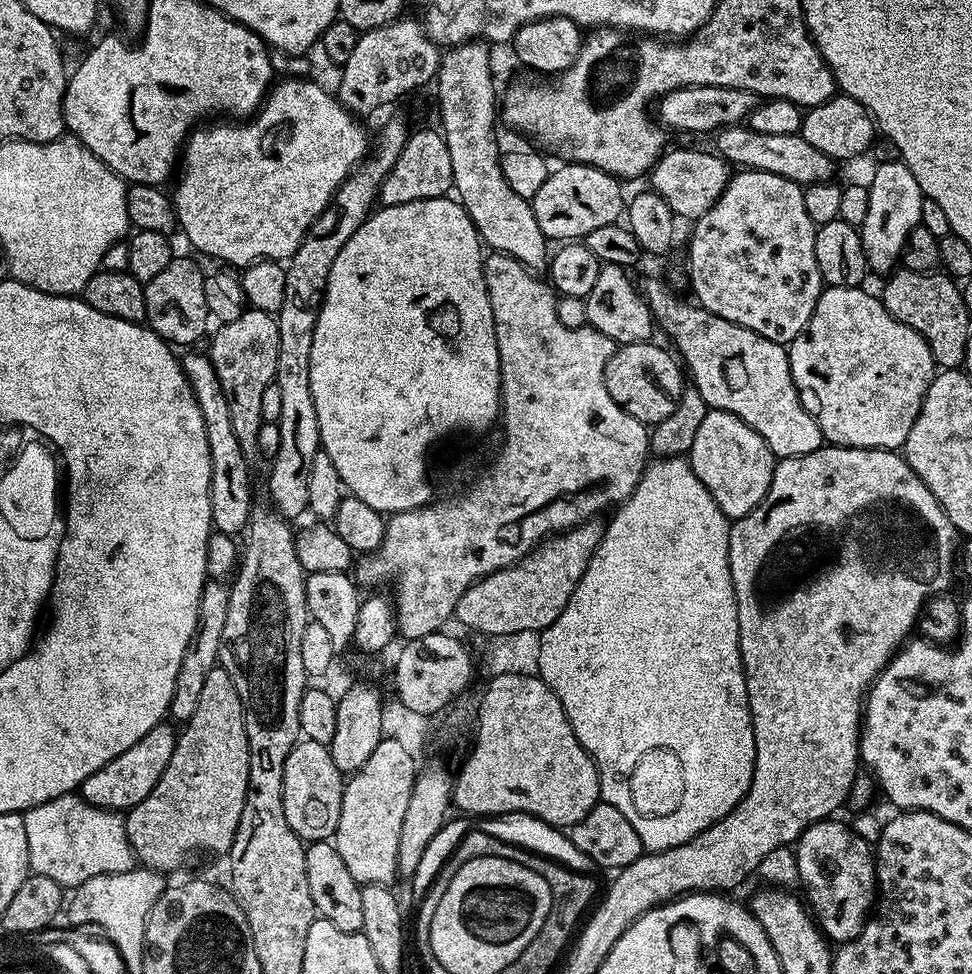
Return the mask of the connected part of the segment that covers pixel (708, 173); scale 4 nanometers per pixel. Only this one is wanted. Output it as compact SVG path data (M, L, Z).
M676 148L665 151L664 155L652 165L650 173L651 191L666 198L666 206L681 221L694 222L718 202L722 190L726 190L730 175L730 165L715 151L703 152L700 148Z

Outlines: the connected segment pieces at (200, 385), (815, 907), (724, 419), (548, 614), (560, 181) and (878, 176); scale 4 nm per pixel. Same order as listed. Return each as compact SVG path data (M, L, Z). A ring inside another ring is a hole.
M192 352L182 360L184 373L194 390L194 398L202 410L202 418L206 422L206 434L210 442L210 458L212 459L212 481L210 482L210 506L212 507L212 526L215 531L229 534L240 534L248 527L248 516L252 512L252 480L248 477L249 457L238 446L238 438L234 438L234 429L230 426L230 410L226 407L226 394L222 394L222 386L218 382L218 374L214 374L214 366L207 355Z
M840 818L811 824L796 841L794 849L802 887L808 891L807 907L825 937L841 945L863 930L873 911L878 889L873 845L864 841L847 823L836 819Z
M710 410L698 426L698 435L694 437L694 446L690 453L690 463L694 474L710 490L714 502L726 514L729 521L741 520L766 498L770 490L772 475L776 469L778 457L772 453L770 446L746 422L734 414Z
M600 522L579 524L577 528L570 528L566 532L559 533L541 540L528 555L524 556L516 564L509 568L499 568L494 574L483 576L478 582L474 582L458 598L456 607L455 623L469 628L472 632L481 632L484 638L500 634L515 634L522 630L530 630L541 633L548 628L562 614L566 602L570 602L570 594L578 586L582 574L586 574L586 566L596 553L596 547L600 545L600 539L604 536L605 525Z
M564 162L561 165L557 172L556 169L549 171L546 182L542 182L542 190L538 190L530 201L534 218L538 218L545 238L555 242L576 242L590 234L590 230L610 226L625 215L626 195L620 189L622 184L617 177L588 164Z
M893 158L889 164L880 164L868 184L870 207L866 209L866 222L858 225L862 246L866 250L869 269L873 273L888 274L901 263L904 245L915 227L921 225L922 202L925 195L914 182L914 174L899 159Z

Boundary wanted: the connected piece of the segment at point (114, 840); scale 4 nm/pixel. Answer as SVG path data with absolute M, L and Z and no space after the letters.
M69 794L34 806L23 817L29 869L37 876L54 878L65 890L73 890L98 875L118 874L137 867L124 816L119 811L95 808L79 794Z

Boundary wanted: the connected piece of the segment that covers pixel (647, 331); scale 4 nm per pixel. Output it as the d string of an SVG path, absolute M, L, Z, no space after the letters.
M601 264L598 270L598 279L594 282L594 287L590 289L590 294L584 297L582 307L587 327L598 330L598 334L606 334L616 345L621 344L646 344L653 339L652 328L657 327L657 322L652 317L652 311L644 298L643 291L628 277L629 273L617 264Z

